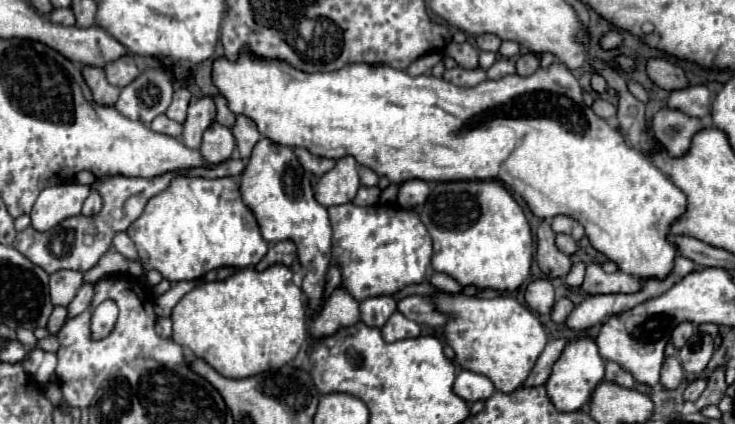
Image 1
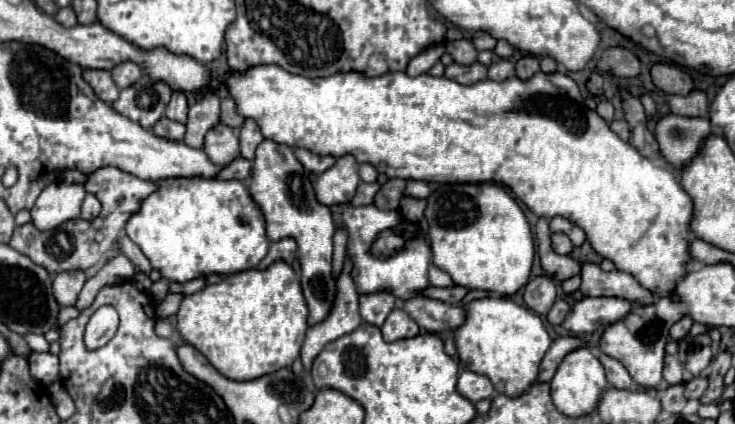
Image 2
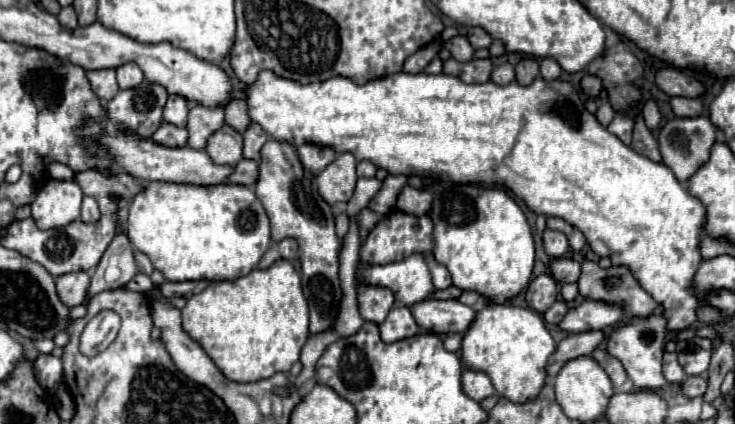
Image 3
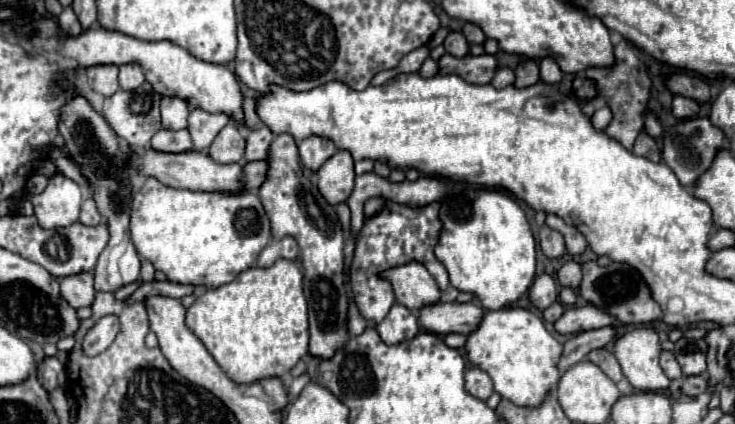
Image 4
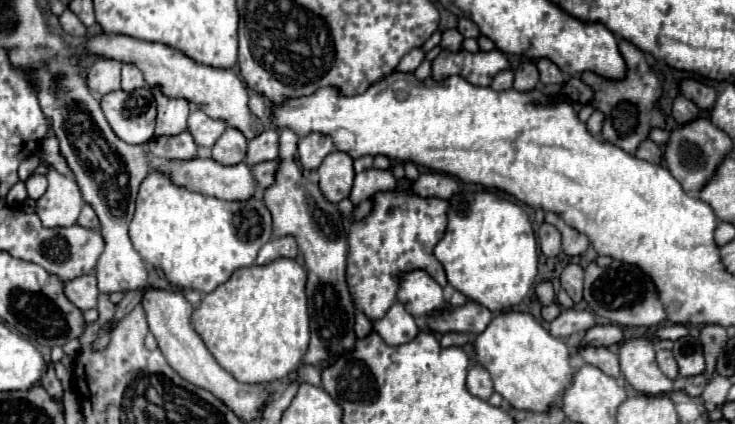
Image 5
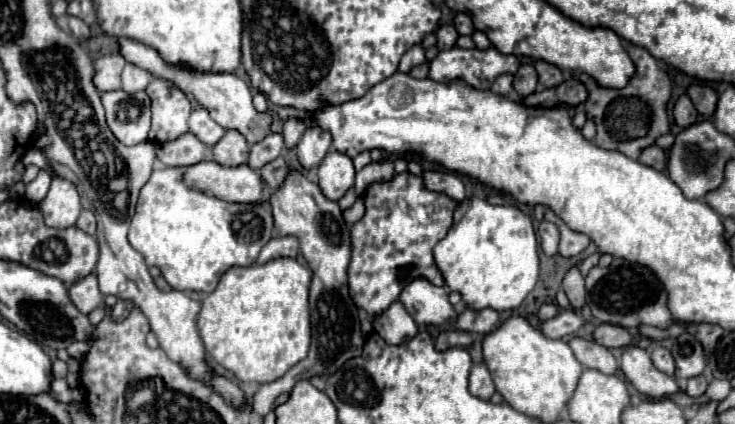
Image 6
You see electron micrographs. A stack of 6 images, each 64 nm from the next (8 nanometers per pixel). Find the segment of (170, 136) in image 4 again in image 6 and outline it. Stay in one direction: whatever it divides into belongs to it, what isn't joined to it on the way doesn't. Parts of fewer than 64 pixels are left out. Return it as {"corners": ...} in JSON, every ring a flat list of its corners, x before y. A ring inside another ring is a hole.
{"corners":[[186,132,182,138,174,142,166,142,166,146,156,146,156,158,166,166,190,166,204,160,204,146,194,134]]}

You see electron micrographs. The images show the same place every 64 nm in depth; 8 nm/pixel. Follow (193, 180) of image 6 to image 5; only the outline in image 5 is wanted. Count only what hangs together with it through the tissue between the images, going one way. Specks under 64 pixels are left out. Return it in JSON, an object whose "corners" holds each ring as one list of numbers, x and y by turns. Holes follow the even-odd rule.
{"corners":[[192,158,190,162,164,162,156,170,168,176,176,186,182,186,192,192,216,196,222,200,248,200,254,196,254,190,256,190,252,170,250,166,246,166,246,162,240,162,234,166,222,166,214,162,212,158]]}

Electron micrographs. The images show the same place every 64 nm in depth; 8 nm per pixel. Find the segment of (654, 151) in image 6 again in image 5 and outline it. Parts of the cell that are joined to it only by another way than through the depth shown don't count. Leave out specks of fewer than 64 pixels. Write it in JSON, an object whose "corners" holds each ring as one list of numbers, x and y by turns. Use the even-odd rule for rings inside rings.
{"corners":[[652,140,642,142,642,146,638,146,638,150,636,150,636,156,642,160,648,160,648,162,654,162,654,164,662,162,662,150]]}

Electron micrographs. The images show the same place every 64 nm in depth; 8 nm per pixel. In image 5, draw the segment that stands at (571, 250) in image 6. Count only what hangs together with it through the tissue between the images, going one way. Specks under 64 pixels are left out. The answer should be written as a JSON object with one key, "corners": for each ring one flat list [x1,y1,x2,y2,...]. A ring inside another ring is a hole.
{"corners":[[546,212,546,222,552,224,554,228,558,228,558,232,562,234,562,250,568,256,578,256,588,248,588,238,584,234,580,234,578,230,574,230,572,226,568,226,560,216,556,216,554,212]]}

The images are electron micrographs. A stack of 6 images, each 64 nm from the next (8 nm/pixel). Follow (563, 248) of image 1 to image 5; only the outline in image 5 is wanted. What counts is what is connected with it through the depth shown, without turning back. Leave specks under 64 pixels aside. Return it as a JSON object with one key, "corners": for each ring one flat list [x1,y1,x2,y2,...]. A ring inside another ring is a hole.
{"corners":[[546,222,540,226,540,250,544,256,558,256,558,252,562,250,560,232]]}

